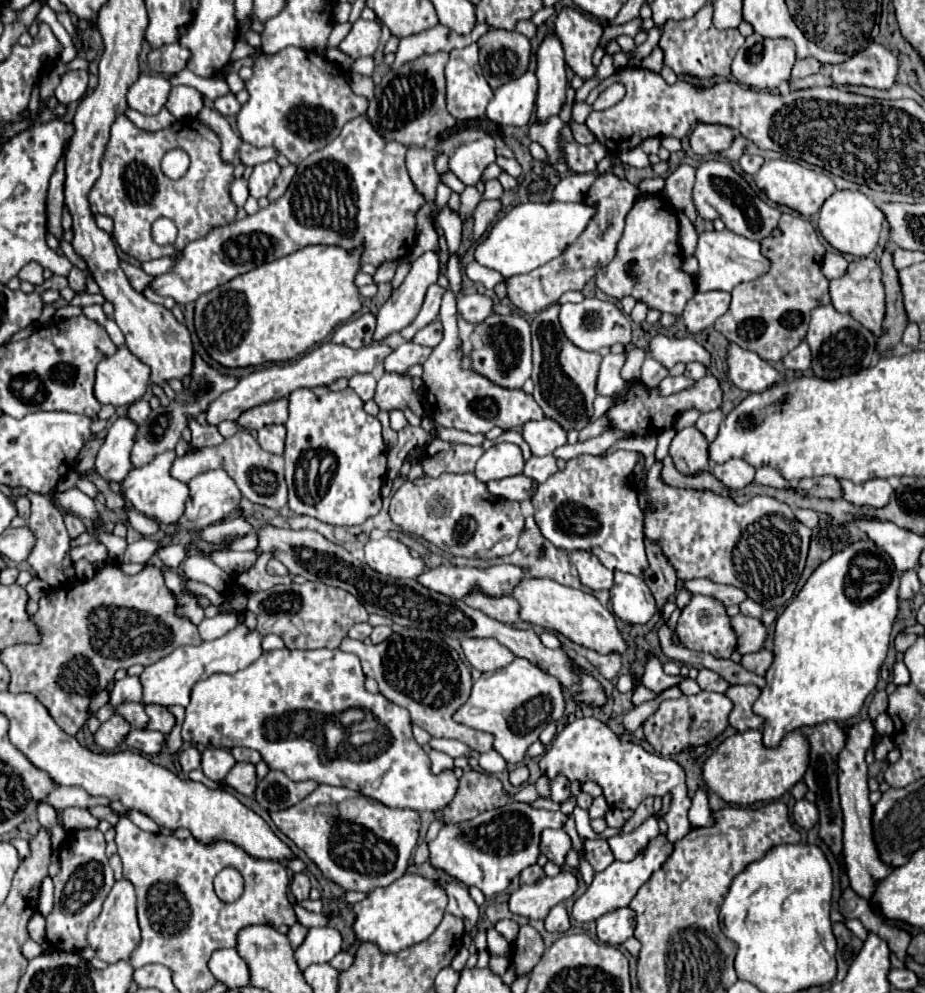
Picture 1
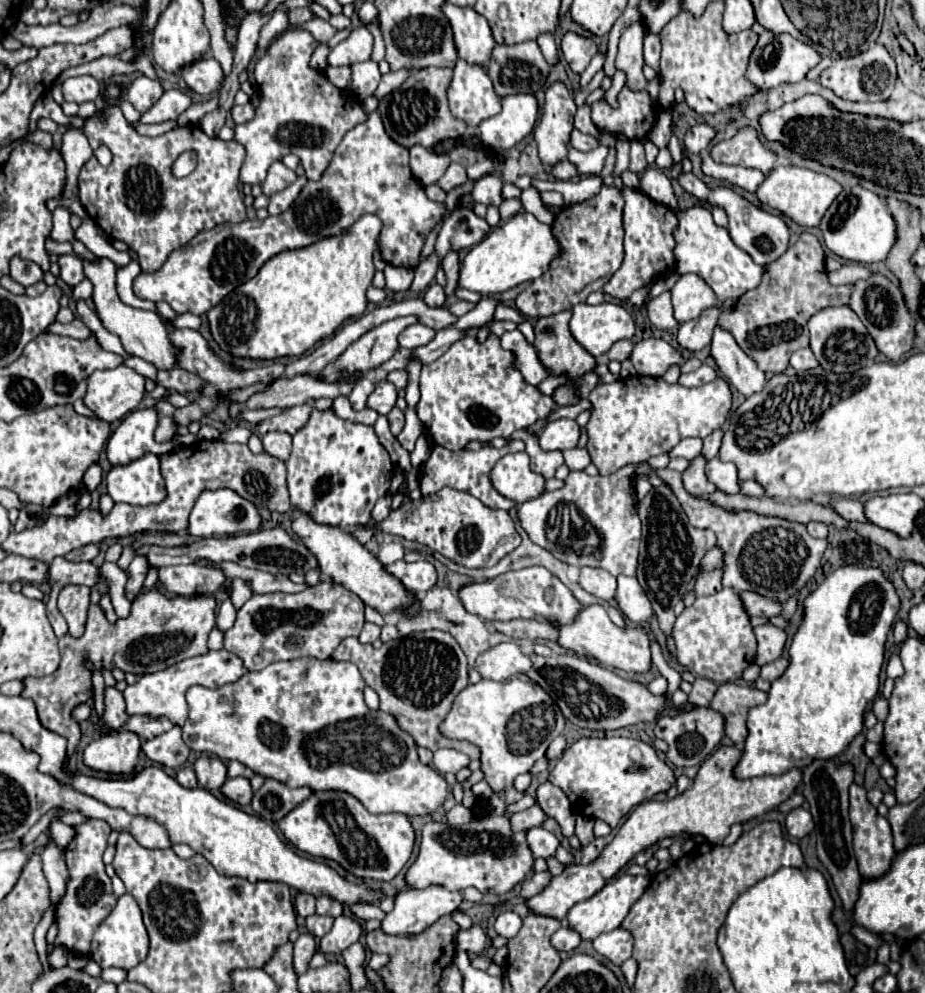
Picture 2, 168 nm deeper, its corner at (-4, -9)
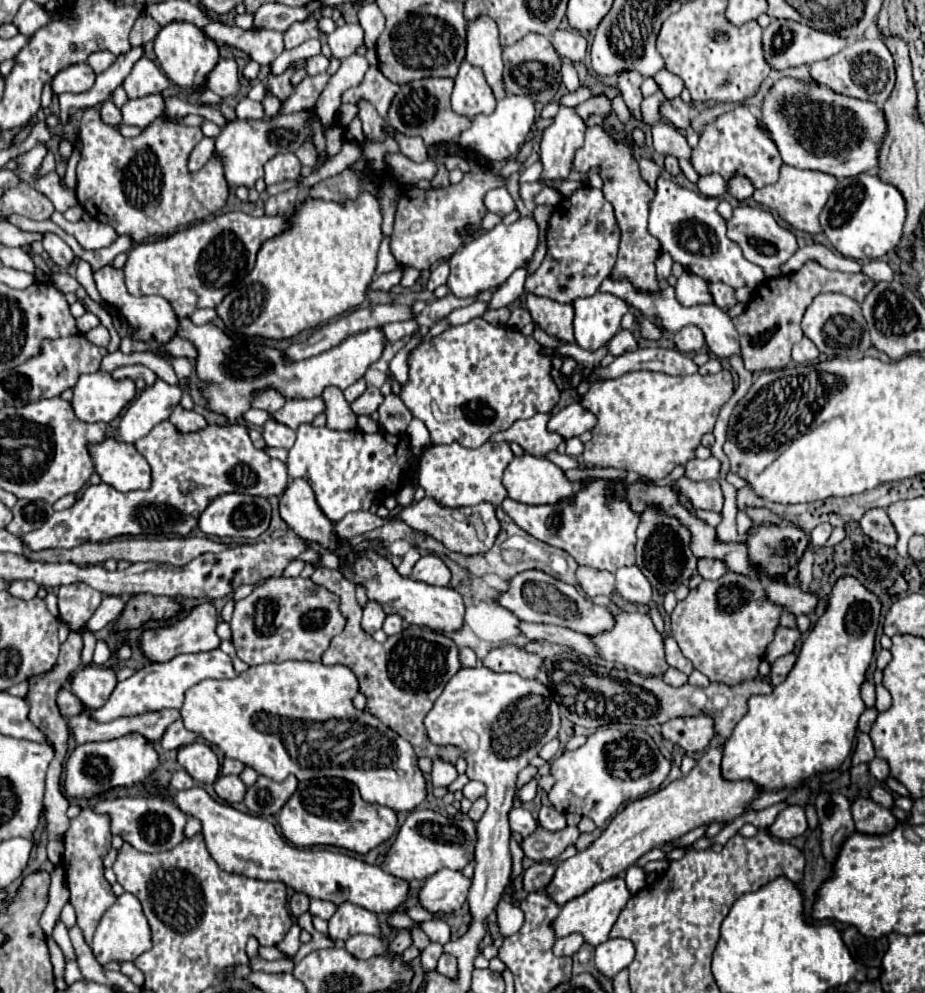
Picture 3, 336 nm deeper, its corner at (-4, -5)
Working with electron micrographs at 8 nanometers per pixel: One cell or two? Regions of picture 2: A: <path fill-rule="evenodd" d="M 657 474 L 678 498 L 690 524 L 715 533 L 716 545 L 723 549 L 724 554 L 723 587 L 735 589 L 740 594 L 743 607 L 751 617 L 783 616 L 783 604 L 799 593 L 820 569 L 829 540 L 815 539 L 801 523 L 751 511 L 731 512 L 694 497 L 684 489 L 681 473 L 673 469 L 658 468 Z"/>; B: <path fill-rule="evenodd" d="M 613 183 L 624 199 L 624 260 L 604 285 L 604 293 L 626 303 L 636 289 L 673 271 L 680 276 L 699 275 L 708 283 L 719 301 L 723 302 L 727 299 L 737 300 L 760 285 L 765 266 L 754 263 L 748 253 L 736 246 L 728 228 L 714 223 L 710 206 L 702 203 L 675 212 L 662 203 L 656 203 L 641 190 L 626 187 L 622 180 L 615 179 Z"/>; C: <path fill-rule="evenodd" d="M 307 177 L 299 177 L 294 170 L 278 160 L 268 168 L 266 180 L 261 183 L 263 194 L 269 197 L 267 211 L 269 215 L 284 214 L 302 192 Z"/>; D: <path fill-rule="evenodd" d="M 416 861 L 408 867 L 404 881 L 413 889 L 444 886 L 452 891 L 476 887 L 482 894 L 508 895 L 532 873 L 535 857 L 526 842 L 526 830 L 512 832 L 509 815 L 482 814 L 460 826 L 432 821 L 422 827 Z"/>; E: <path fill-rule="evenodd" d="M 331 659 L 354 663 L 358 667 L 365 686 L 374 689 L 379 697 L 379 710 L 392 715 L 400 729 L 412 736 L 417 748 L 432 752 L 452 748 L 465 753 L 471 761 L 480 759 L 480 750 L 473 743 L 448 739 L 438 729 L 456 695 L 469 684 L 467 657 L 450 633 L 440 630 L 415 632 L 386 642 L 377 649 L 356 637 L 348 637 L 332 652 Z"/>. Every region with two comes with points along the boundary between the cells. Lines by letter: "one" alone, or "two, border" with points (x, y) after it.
A: two, border (740, 594), (744, 590), (751, 590), (773, 598), (782, 604)
B: two, border (675, 212), (677, 223), (672, 231), (674, 270)
C: two, border (298, 176), (293, 182), (269, 197)
D: one
E: one

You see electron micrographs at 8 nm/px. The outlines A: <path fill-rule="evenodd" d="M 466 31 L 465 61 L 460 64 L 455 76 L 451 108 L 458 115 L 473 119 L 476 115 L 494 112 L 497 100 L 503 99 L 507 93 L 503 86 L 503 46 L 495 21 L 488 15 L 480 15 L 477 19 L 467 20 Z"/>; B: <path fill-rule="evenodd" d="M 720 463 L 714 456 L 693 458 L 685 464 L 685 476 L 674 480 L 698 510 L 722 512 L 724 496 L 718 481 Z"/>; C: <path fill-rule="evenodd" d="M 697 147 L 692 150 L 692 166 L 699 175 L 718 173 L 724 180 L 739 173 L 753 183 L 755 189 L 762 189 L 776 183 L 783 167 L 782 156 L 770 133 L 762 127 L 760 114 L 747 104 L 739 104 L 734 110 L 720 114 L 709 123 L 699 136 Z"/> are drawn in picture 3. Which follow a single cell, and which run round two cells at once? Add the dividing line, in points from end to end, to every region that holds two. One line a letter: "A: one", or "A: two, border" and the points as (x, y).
A: two, border (465, 61), (476, 66), (482, 72), (496, 100)
B: two, border (685, 476), (687, 475), (694, 480), (717, 480)
C: one

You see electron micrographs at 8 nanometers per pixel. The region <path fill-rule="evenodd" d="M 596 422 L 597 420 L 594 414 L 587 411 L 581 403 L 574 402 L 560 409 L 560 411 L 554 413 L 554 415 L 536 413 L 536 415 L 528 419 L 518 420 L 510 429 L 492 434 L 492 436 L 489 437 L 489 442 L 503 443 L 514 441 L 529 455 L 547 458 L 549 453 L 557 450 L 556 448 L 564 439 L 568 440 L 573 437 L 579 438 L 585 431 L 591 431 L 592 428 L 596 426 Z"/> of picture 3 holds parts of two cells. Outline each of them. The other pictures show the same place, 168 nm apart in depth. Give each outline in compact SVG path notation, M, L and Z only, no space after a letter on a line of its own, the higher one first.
M574 402L550 416L547 430L568 440L573 437L579 438L585 431L591 431L596 422L594 414L587 411L581 403Z
M536 413L528 419L518 420L510 429L492 434L489 442L514 441L529 455L547 458L547 455L556 451L558 445L564 441L561 435L548 432L547 424L550 416L550 414Z

